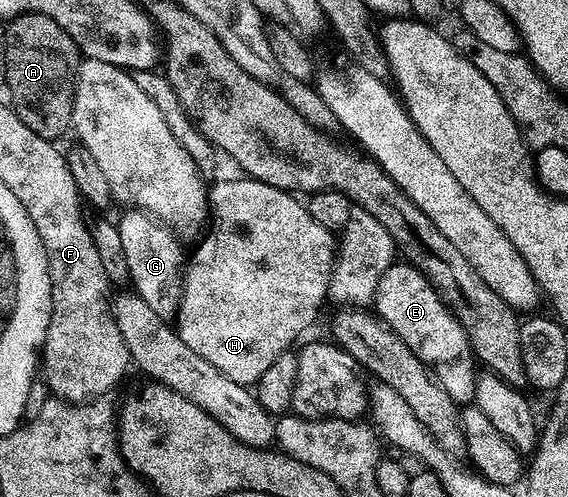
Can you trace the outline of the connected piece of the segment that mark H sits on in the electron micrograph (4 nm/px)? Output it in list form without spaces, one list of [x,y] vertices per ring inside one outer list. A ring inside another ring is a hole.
[[[219,178],[209,185],[206,237],[199,242],[194,257],[191,260],[189,257],[184,268],[182,301],[176,313],[176,331],[179,338],[184,342],[184,346],[196,350],[196,354],[200,354],[200,358],[212,362],[212,366],[216,366],[216,370],[220,370],[220,374],[228,374],[228,378],[232,378],[232,382],[254,386],[264,374],[264,370],[268,370],[268,366],[272,366],[272,362],[276,362],[278,355],[287,351],[291,347],[290,343],[297,336],[304,335],[313,326],[314,319],[317,318],[318,311],[322,308],[322,303],[327,303],[330,275],[334,269],[334,257],[336,255],[336,236],[324,226],[320,226],[320,222],[316,222],[316,218],[312,218],[312,214],[308,214],[305,203],[295,193],[285,192],[276,186],[268,186],[259,180],[241,179],[225,180],[225,178]]]

